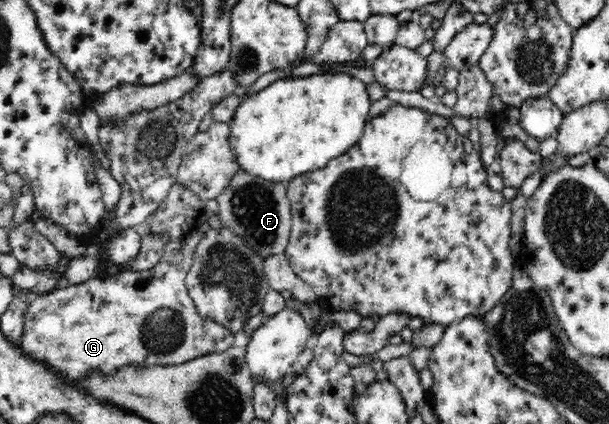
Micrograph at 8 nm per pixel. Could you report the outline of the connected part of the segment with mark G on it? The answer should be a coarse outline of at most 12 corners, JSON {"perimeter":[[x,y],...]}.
{"perimeter":[[174,184],[158,266],[32,297],[23,356],[68,379],[232,346],[185,285],[210,230]]}

